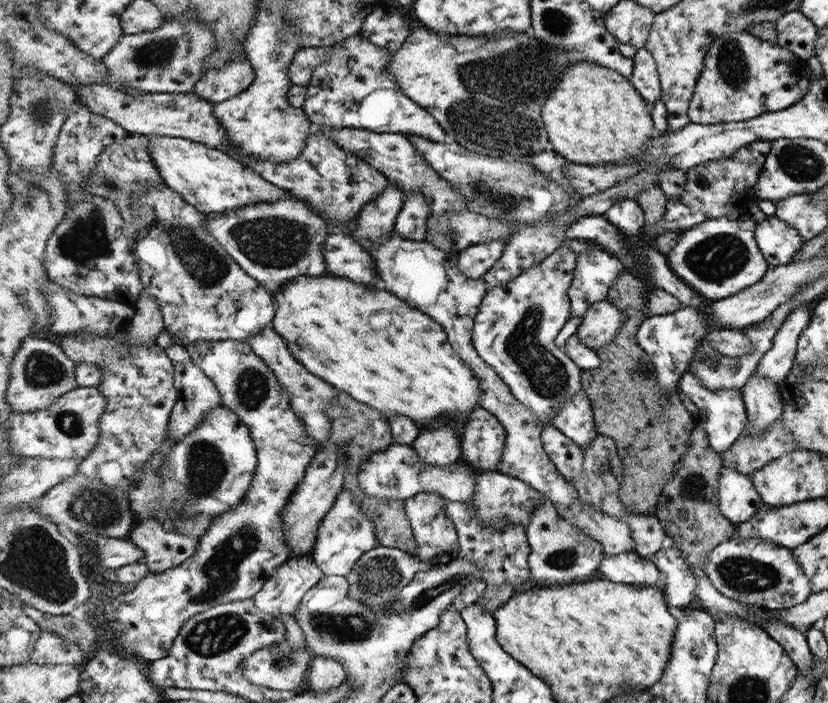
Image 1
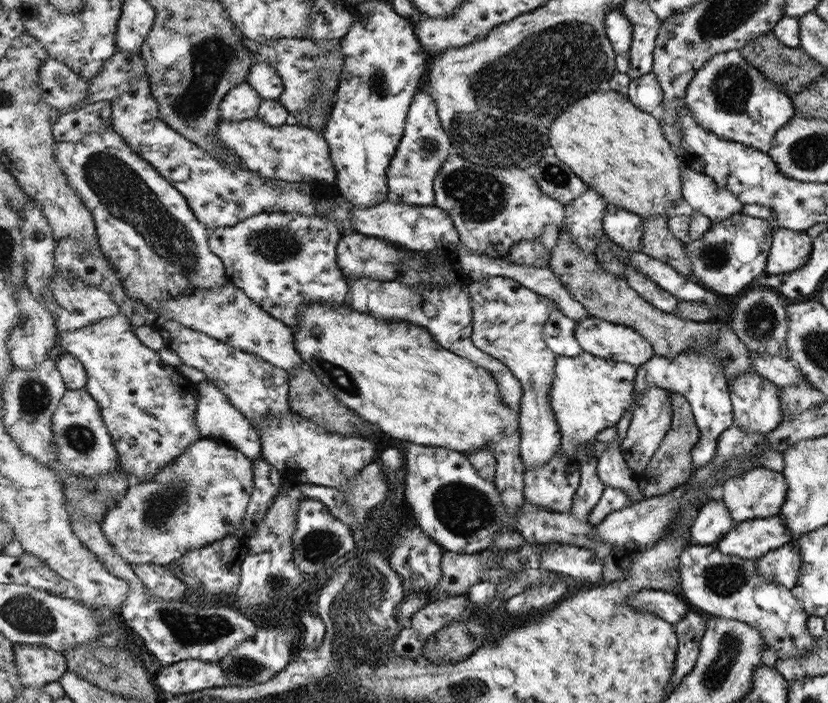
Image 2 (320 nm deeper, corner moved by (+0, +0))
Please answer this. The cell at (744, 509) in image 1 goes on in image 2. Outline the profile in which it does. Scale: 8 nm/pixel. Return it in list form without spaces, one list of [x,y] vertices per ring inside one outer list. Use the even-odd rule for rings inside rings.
[[[724,499],[710,500],[695,514],[689,536],[694,545],[715,545],[733,526],[733,517]]]

